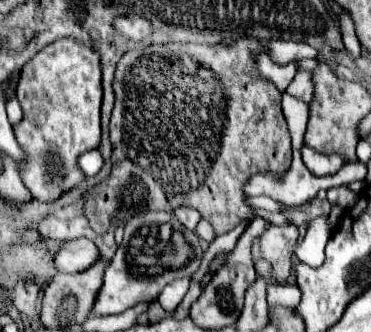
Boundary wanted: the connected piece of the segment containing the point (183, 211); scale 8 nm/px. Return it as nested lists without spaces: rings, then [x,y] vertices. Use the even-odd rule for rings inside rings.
[[[179,206],[179,208],[175,208],[173,214],[177,216],[177,220],[179,220],[185,228],[195,230],[195,226],[197,226],[197,222],[199,222],[199,212],[195,212],[191,206]]]

